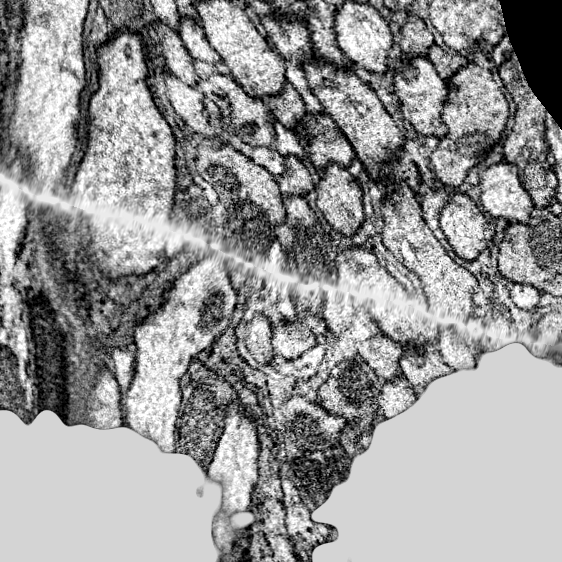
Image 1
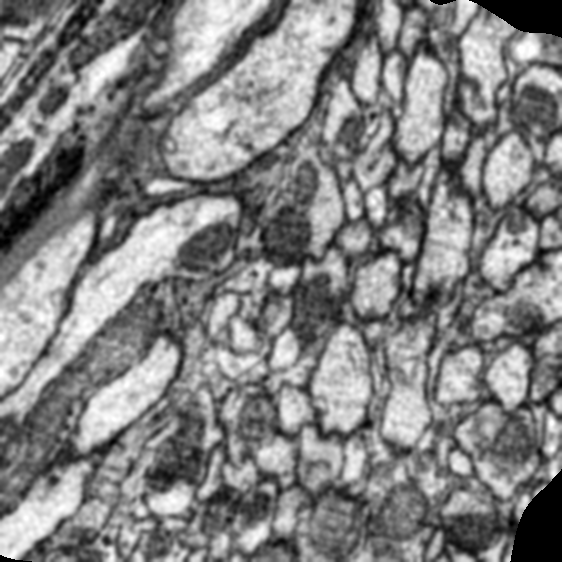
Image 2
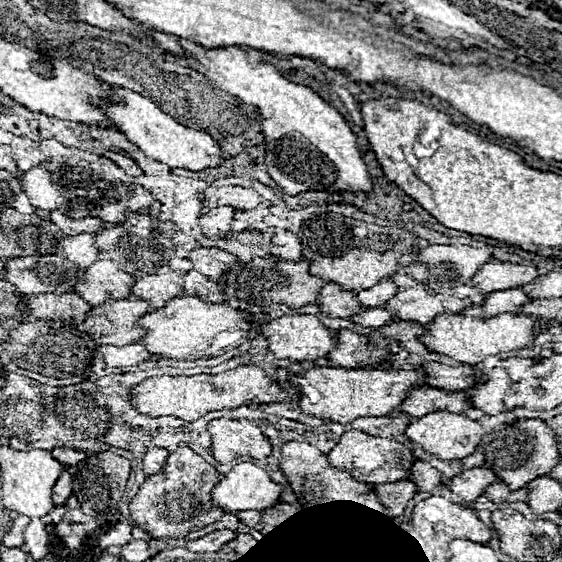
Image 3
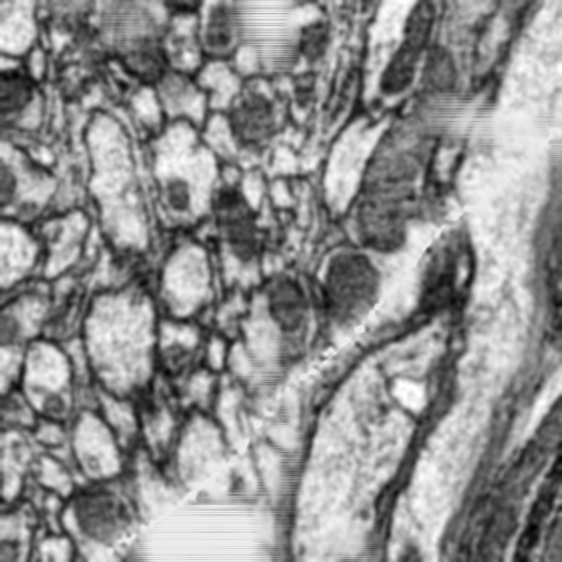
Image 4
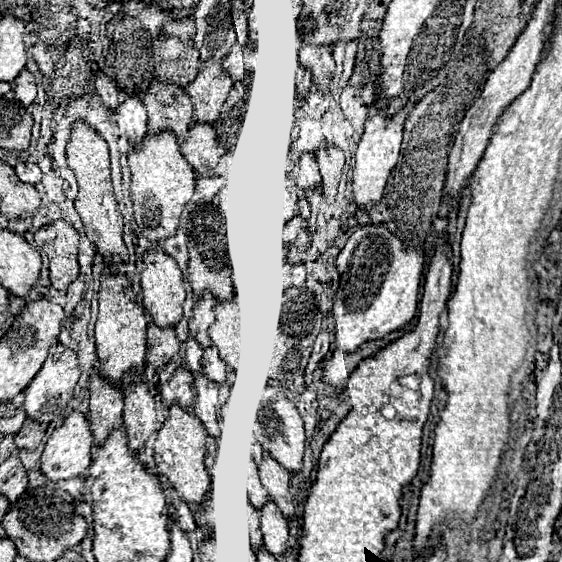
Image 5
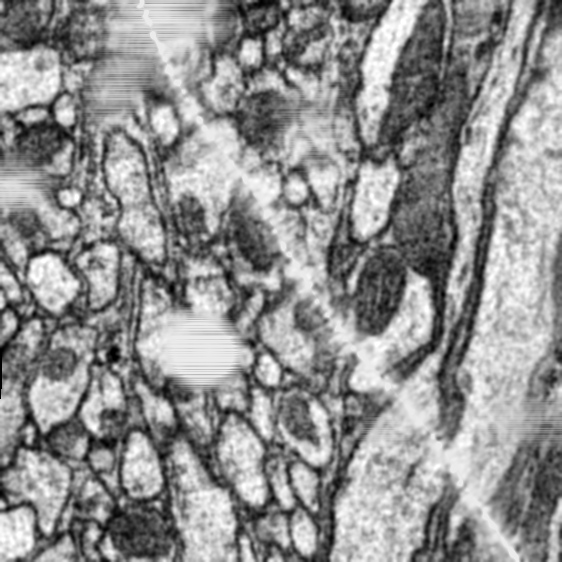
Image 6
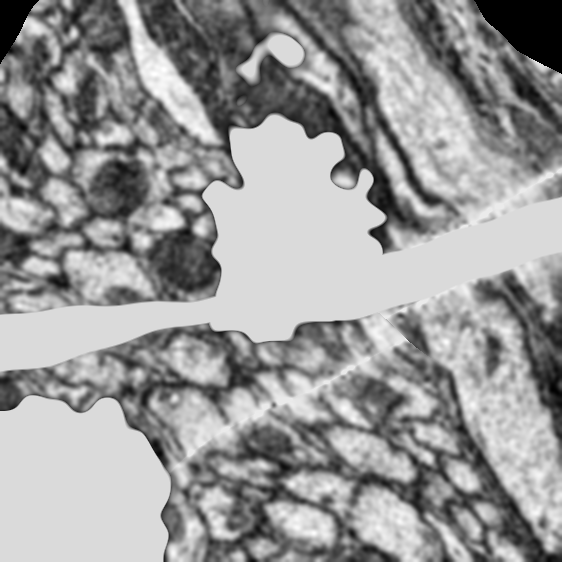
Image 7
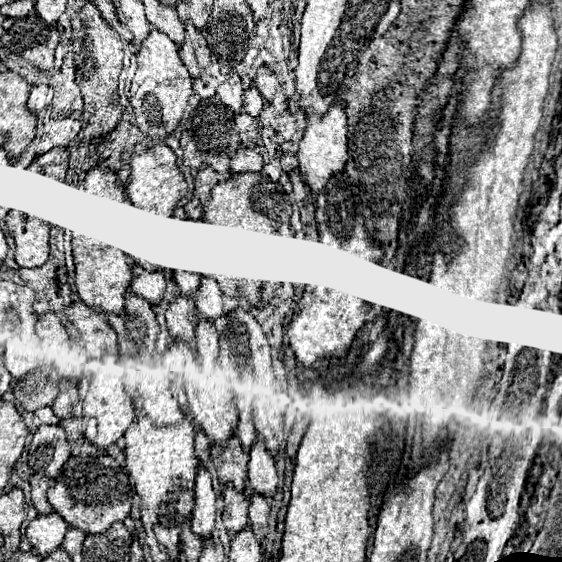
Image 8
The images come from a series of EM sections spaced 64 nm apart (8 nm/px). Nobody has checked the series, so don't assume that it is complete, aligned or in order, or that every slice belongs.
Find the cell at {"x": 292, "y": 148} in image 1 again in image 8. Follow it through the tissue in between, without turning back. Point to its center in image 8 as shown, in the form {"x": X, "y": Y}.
{"x": 188, "y": 281}

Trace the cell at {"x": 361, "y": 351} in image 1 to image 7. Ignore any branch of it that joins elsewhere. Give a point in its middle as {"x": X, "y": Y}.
{"x": 104, "y": 232}

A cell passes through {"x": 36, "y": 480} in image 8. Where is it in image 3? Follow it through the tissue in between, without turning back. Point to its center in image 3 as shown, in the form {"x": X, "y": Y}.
{"x": 498, "y": 491}

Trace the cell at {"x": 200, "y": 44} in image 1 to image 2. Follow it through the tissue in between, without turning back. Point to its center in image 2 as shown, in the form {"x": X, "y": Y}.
{"x": 393, "y": 69}

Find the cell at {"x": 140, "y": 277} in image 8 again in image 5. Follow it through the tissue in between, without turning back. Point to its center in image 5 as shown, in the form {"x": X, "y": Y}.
{"x": 162, "y": 345}

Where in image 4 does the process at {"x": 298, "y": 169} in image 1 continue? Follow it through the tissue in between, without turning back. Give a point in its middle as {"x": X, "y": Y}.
{"x": 227, "y": 315}

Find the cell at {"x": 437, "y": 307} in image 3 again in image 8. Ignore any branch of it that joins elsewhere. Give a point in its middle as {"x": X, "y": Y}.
{"x": 207, "y": 337}

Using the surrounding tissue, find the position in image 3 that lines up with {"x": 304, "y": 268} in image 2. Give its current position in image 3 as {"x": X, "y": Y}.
{"x": 305, "y": 261}

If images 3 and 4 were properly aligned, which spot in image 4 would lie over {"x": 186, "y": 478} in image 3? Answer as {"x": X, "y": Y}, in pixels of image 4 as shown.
{"x": 25, "y": 193}

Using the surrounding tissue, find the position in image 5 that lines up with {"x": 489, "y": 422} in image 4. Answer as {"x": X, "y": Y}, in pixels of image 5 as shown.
{"x": 495, "y": 406}

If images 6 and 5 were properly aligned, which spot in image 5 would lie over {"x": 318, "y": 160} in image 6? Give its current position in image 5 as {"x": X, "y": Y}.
{"x": 325, "y": 135}

